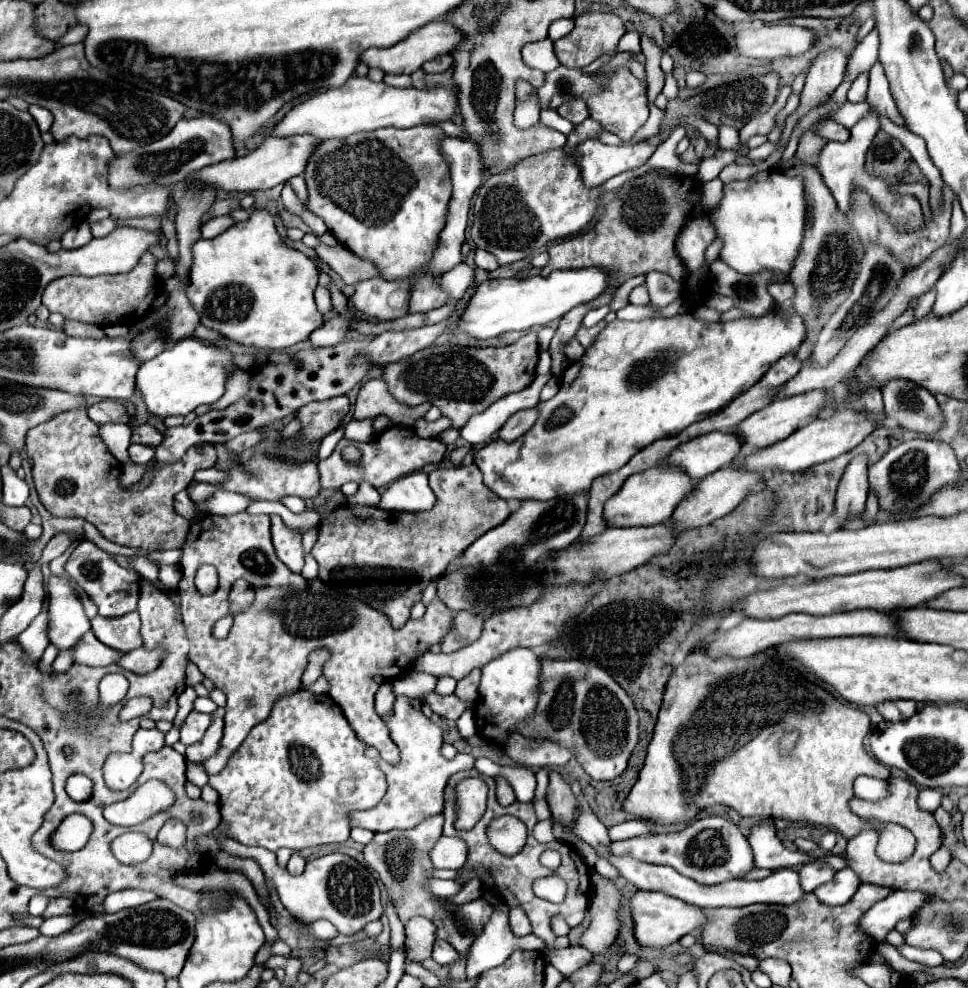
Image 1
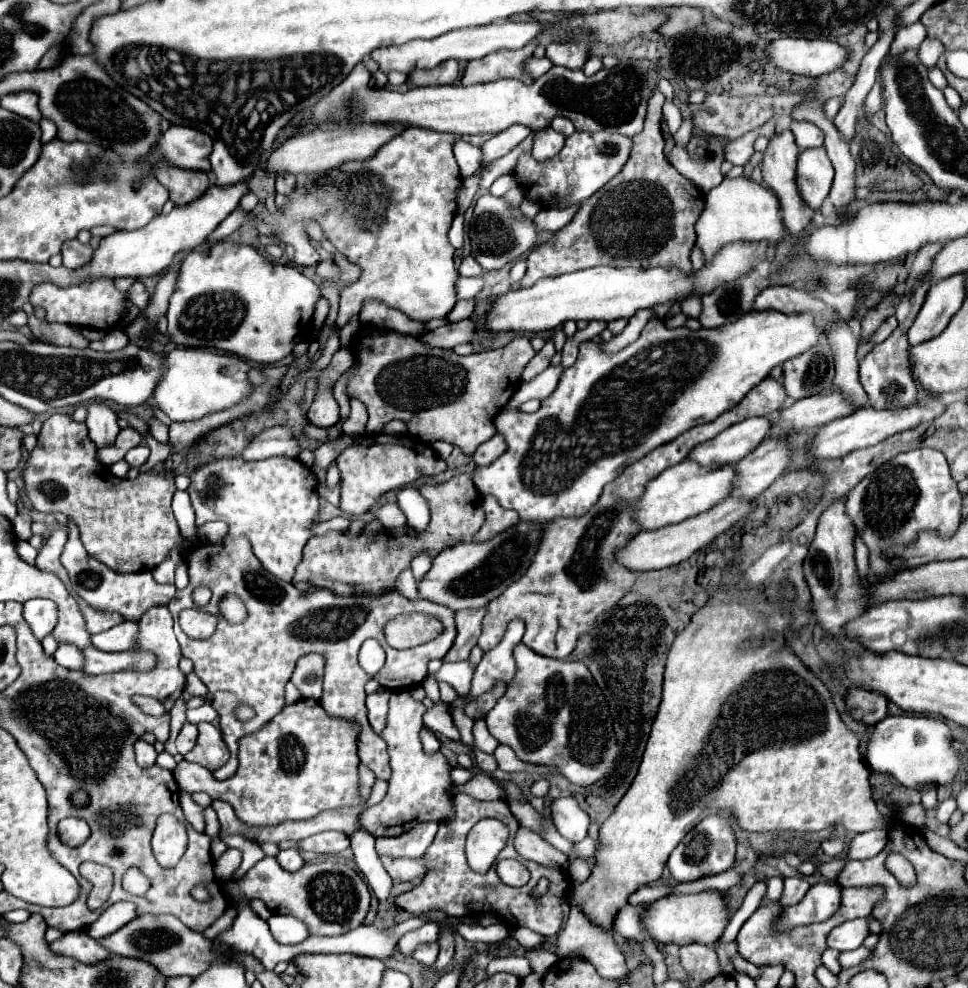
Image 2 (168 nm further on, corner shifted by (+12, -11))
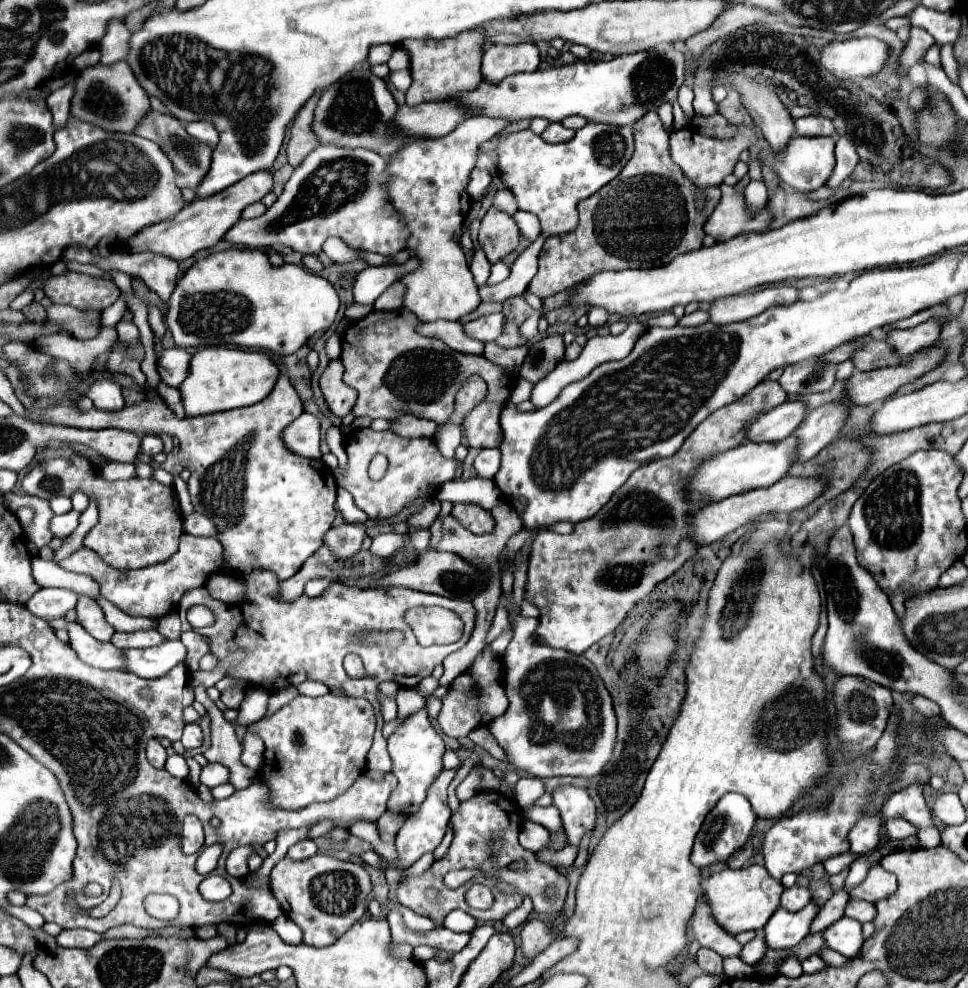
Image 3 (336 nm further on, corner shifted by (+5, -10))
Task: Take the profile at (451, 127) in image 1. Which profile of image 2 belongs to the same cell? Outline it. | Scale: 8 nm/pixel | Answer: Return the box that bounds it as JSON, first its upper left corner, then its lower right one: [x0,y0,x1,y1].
[454,139,482,177]

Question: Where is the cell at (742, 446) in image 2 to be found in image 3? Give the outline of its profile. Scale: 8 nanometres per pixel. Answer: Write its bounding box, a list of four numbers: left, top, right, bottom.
[747,402,809,442]

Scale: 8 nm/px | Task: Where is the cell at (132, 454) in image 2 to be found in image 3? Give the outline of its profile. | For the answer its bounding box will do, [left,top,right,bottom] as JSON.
[141,434,163,456]

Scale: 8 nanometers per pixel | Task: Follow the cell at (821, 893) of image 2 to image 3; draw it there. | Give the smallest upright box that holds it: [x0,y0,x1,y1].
[763,902,817,950]

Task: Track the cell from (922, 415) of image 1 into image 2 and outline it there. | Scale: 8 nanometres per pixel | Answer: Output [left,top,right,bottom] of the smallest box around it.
[860,245,942,409]

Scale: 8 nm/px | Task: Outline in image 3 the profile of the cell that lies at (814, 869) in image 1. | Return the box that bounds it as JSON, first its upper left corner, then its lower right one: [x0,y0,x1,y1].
[781,884,811,912]

